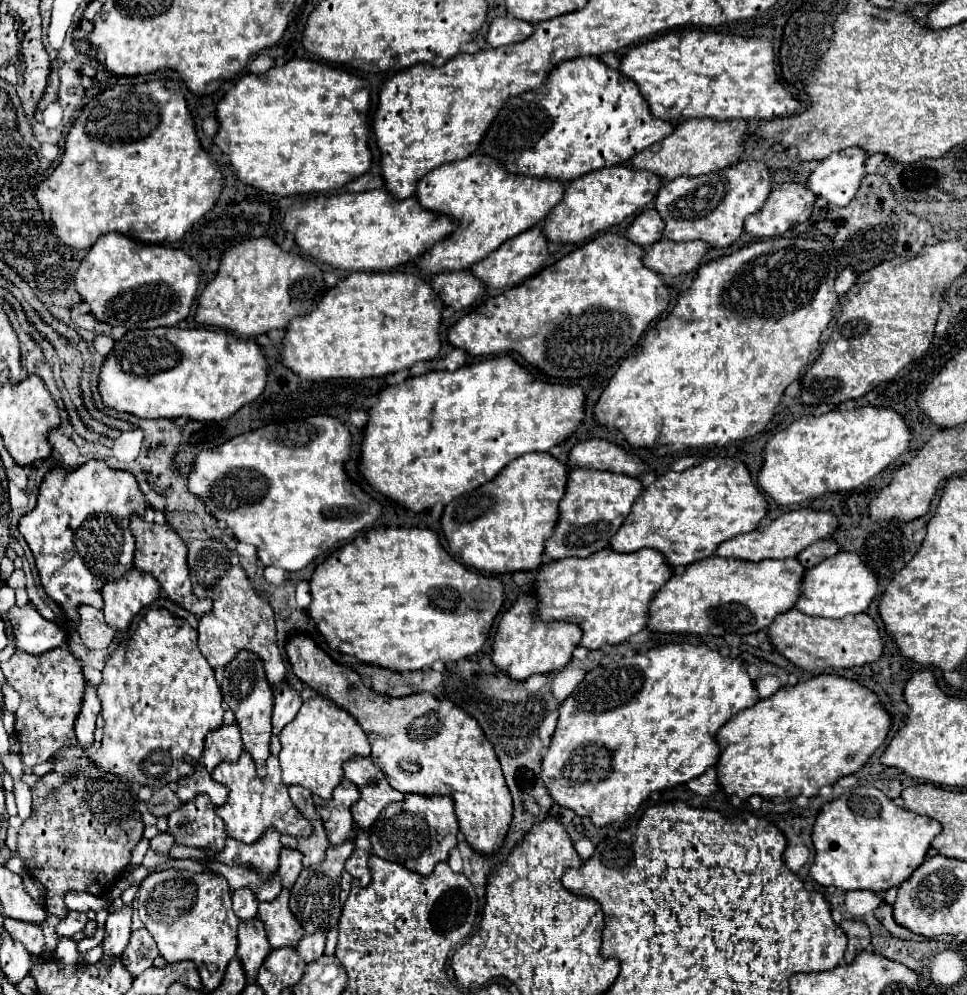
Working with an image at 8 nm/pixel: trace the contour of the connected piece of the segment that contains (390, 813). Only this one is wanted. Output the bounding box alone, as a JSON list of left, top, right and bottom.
[370,795,458,875]

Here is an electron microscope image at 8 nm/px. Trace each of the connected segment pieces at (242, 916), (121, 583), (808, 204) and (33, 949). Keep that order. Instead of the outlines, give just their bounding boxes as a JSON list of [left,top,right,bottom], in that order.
[[232,889,258,921],[102,571,158,631],[744,183,816,239],[4,919,44,957]]

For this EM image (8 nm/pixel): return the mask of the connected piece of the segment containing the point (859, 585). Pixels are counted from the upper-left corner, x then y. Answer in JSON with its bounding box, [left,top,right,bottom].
[794,551,878,619]

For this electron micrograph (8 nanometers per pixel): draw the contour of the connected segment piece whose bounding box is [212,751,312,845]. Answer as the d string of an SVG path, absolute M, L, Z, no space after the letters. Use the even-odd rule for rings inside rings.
M246 751L240 755L238 763L222 763L222 767L216 767L212 773L212 779L228 787L228 803L218 807L216 813L226 825L226 835L242 841L242 843L256 843L266 829L274 827L278 833L292 835L292 837L310 837L312 825L308 819L304 819L294 803L288 797L288 787L280 779L280 763L278 757L270 757L268 763L268 775L260 779L256 775L254 761Z

